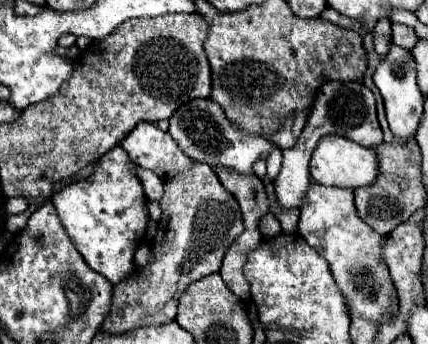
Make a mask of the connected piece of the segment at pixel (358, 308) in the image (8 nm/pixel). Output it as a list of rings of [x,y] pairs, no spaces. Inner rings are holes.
[[[311,182],[305,198],[299,206],[299,226],[297,232],[311,244],[331,268],[331,274],[345,296],[351,314],[359,314],[367,320],[383,322],[387,320],[387,308],[395,294],[387,264],[381,258],[381,244],[385,236],[373,232],[359,216],[353,204],[353,190],[349,188],[331,188],[317,182]]]

